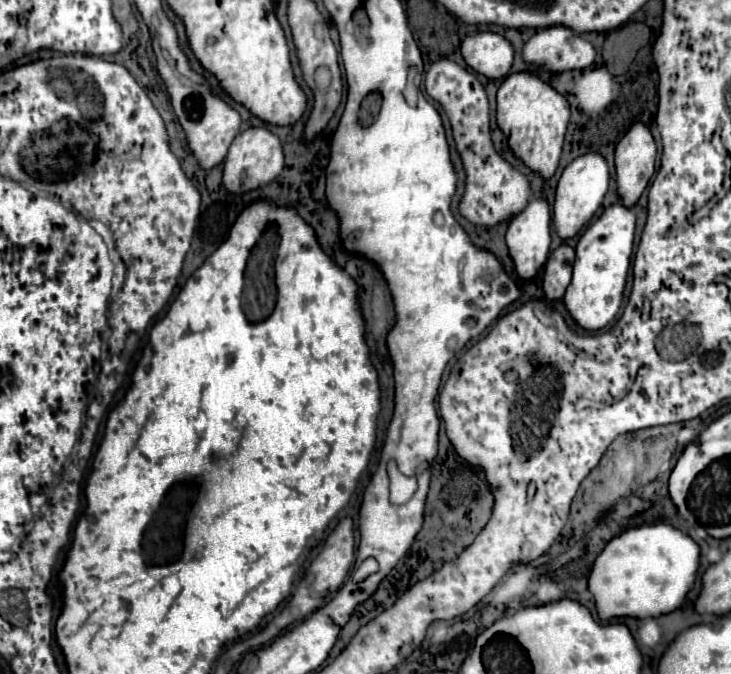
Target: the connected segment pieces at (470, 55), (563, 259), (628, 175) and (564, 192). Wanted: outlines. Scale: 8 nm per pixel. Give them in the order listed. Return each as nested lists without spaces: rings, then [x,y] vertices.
[[[481,31],[461,43],[465,63],[487,79],[503,79],[509,75],[513,63],[511,43],[491,31]]]
[[[569,245],[557,247],[545,265],[543,273],[543,295],[549,301],[559,301],[571,281],[571,267],[575,261],[575,251]]]
[[[635,123],[615,149],[615,179],[621,205],[633,207],[655,173],[655,141],[649,127]]]
[[[587,153],[571,161],[561,173],[557,189],[555,189],[555,203],[553,203],[555,233],[563,241],[575,237],[575,233],[579,233],[589,223],[593,213],[599,209],[607,189],[609,189],[609,167],[607,167],[607,161],[599,153]]]

